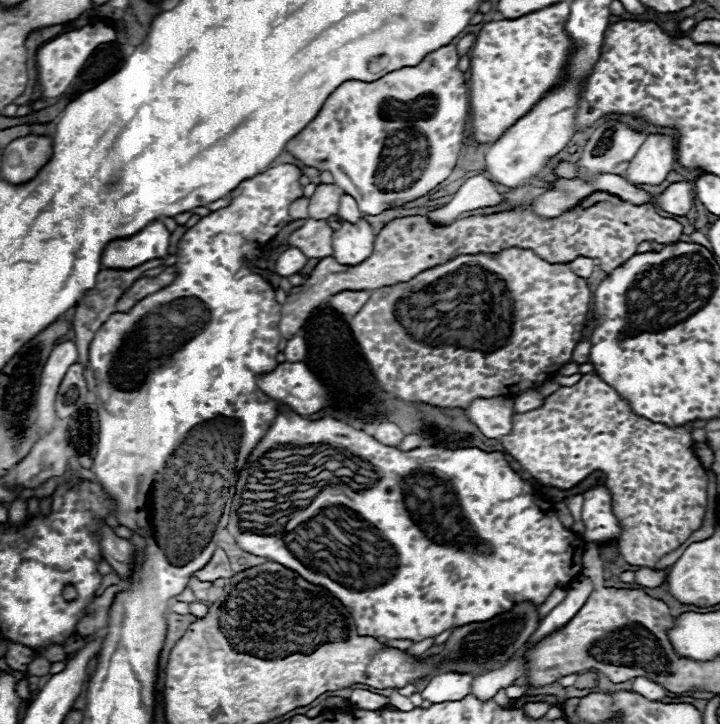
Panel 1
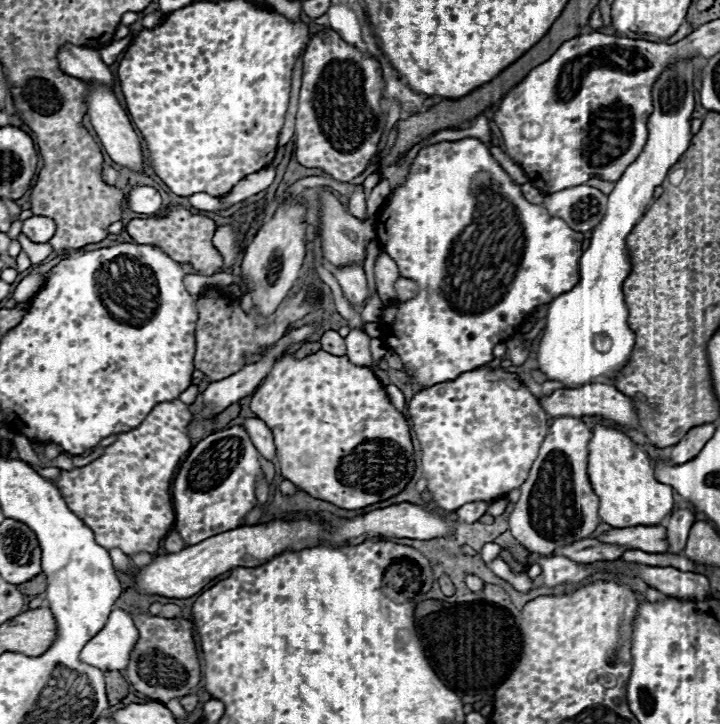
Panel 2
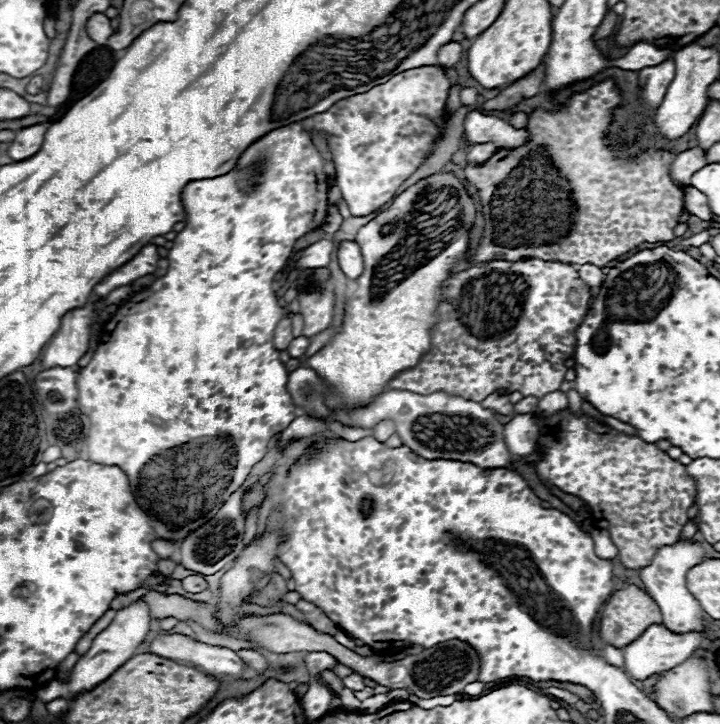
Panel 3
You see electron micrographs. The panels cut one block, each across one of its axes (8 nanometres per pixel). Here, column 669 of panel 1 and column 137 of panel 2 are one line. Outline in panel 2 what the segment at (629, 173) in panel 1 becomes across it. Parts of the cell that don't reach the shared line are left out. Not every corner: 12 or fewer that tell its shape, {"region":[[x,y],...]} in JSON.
{"region":[[88,84],[88,116],[108,156],[146,168],[140,138],[108,88]]}

